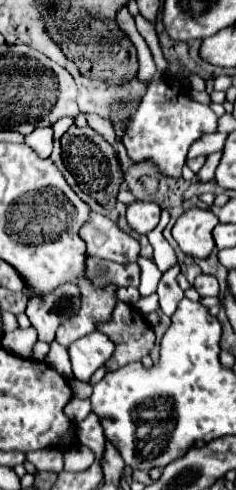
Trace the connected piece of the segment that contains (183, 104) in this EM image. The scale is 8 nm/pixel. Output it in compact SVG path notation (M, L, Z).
M152 80L148 84L148 100L142 100L136 114L132 114L128 130L122 138L122 144L128 150L128 156L136 162L152 160L162 174L178 178L182 174L182 164L186 154L194 142L198 142L204 134L214 134L218 116L206 104L198 104L190 100L184 92L180 94L178 82L168 80Z

